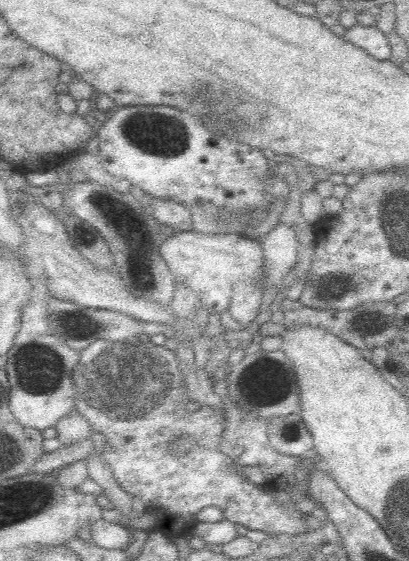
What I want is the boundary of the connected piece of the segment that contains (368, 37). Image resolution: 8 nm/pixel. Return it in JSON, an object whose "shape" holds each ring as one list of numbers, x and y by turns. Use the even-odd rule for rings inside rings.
{"shape":[[359,23,347,28,342,35,346,41,365,49,378,60,388,60,391,54,391,43,387,36,376,26,362,26]]}

